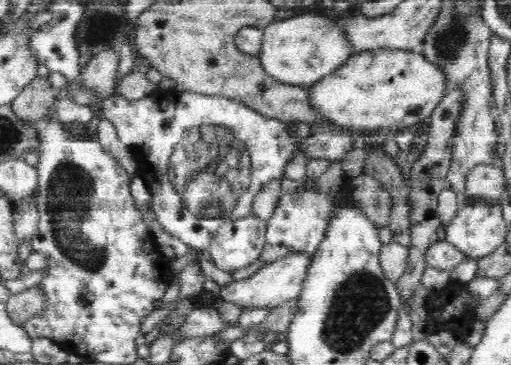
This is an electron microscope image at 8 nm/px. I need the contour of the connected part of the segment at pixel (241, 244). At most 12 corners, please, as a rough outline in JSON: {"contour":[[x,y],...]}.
{"contour":[[267,221],[226,222],[206,256],[236,274],[264,254]]}

